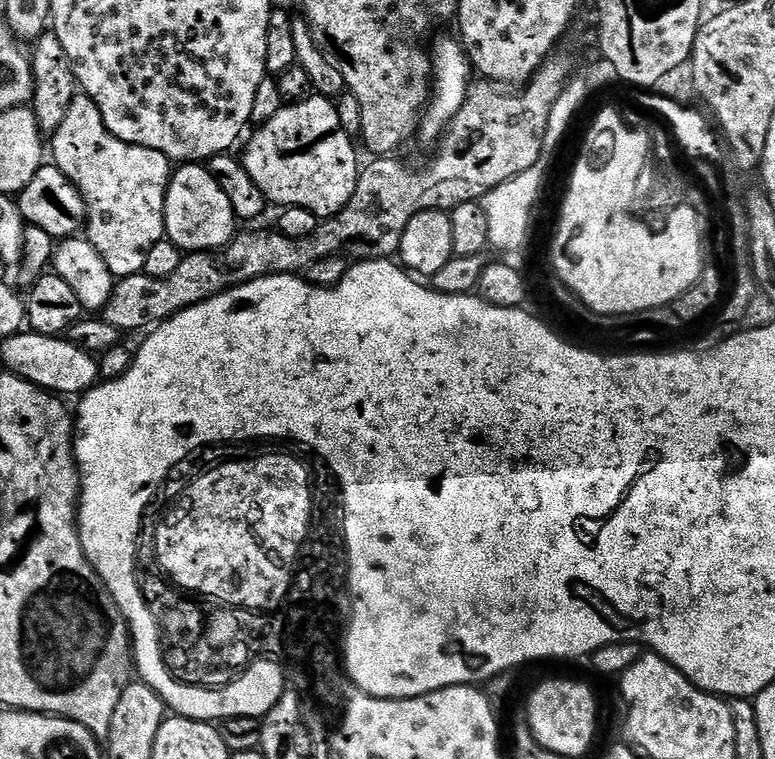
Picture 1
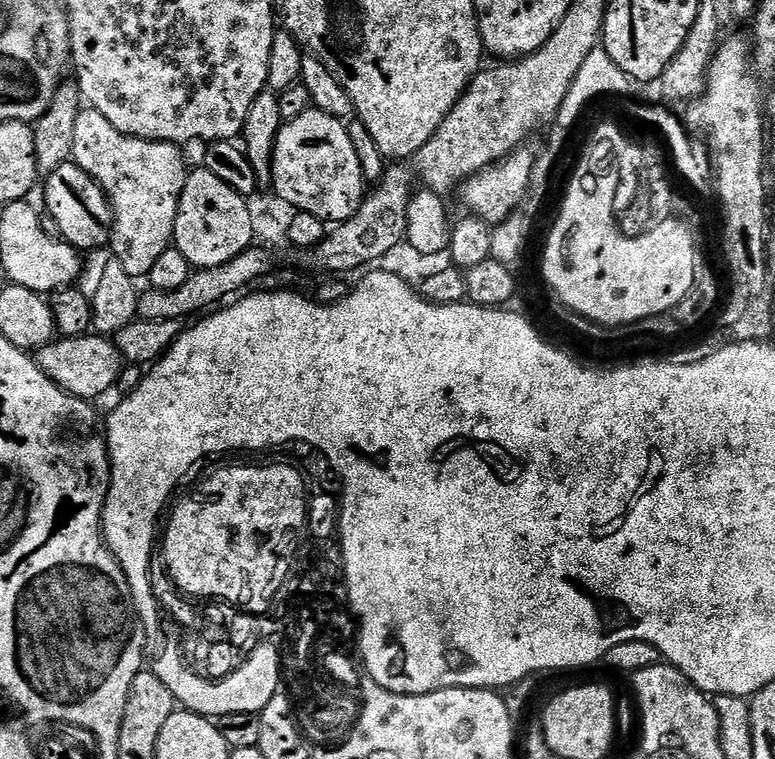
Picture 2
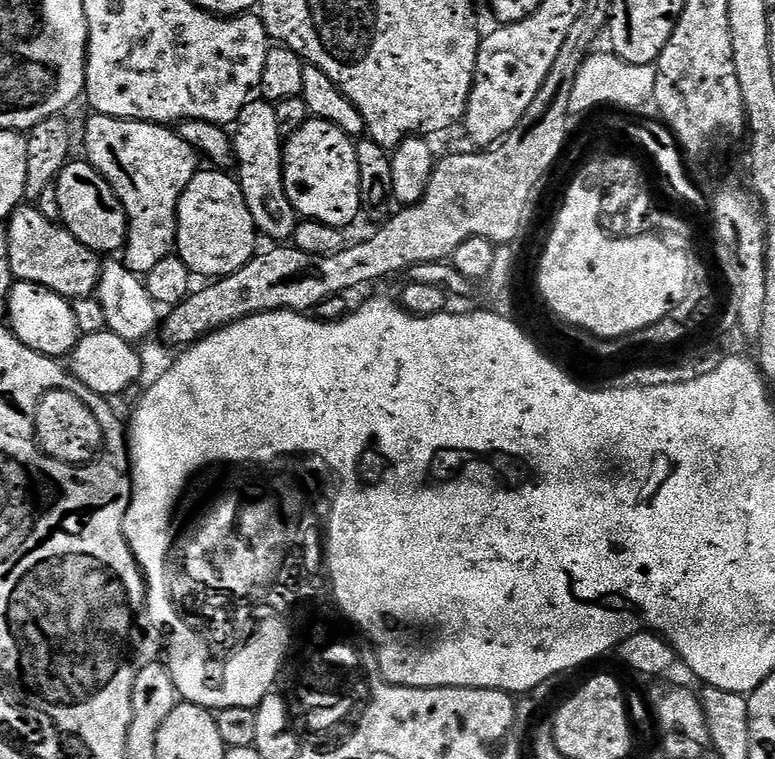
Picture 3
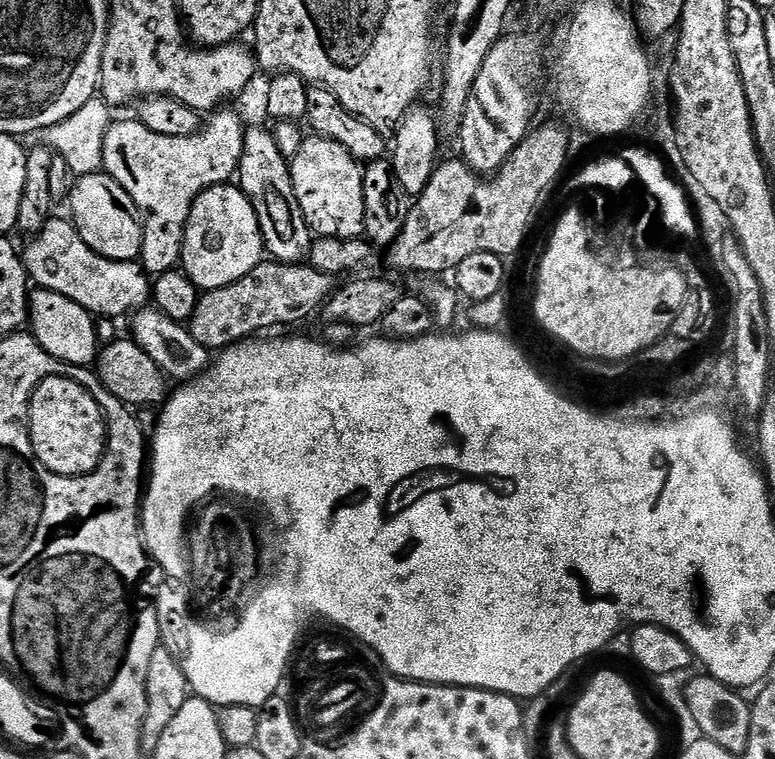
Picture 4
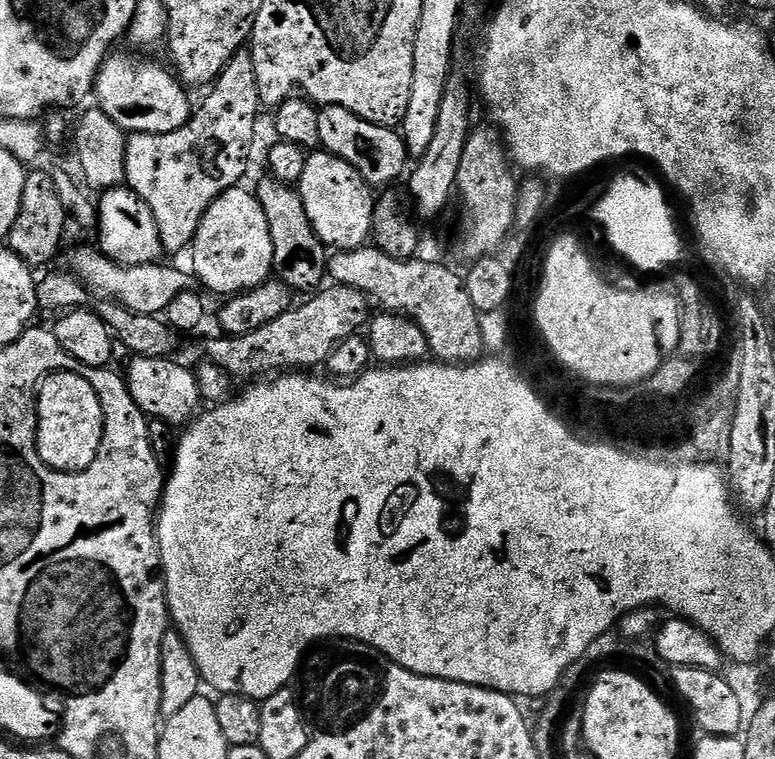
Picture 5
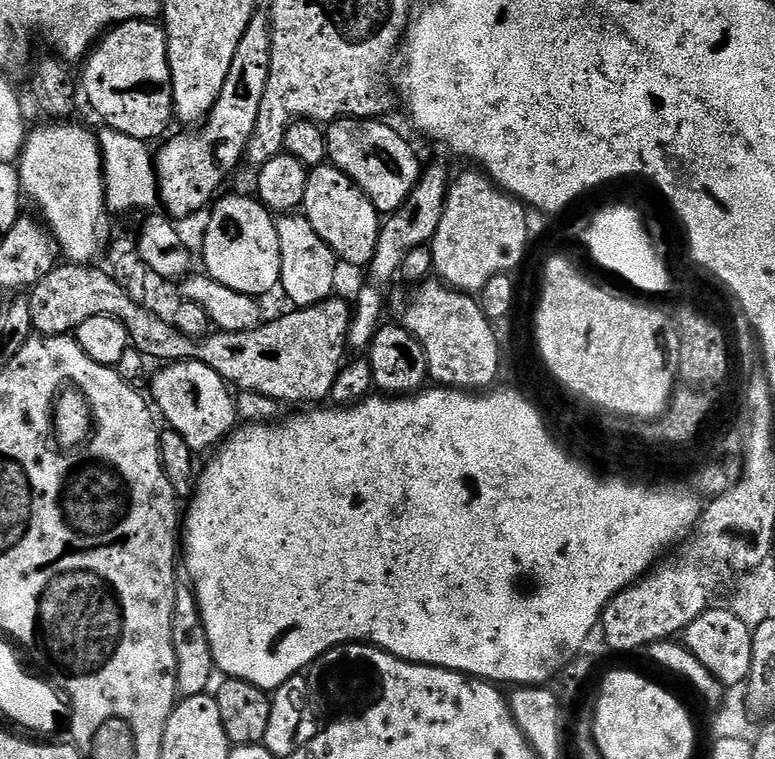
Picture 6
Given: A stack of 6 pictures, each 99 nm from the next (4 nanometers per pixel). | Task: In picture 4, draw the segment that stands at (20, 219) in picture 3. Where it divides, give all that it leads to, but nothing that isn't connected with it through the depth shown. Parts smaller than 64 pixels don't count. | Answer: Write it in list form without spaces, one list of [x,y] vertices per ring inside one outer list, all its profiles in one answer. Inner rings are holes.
[[[49,218],[40,232],[33,235],[28,242],[28,249],[23,249],[22,259],[24,269],[28,271],[31,283],[36,288],[45,288],[51,292],[62,294],[66,298],[78,302],[78,306],[82,306],[96,318],[124,315],[127,317],[129,314],[135,314],[149,307],[154,284],[148,273],[145,272],[143,263],[131,260],[111,260],[94,250],[90,250],[90,246],[86,246],[86,242],[82,242],[76,225],[72,223],[71,219]]]

